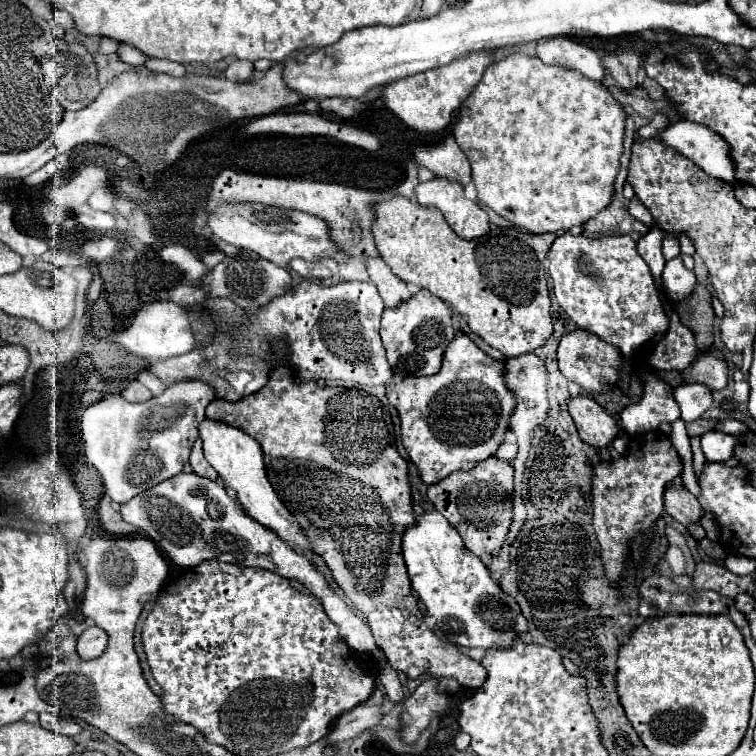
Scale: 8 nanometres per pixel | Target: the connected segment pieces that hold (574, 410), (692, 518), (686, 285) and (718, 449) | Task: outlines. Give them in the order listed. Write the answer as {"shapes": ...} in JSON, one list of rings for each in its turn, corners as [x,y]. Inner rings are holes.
{"shapes":[[[[588,395],[568,399],[568,411],[576,423],[582,441],[594,447],[606,447],[620,433],[616,421]]],[[[668,487],[664,493],[666,513],[682,525],[698,523],[704,515],[700,501],[686,487]]],[[[674,257],[666,263],[664,273],[662,273],[662,281],[664,281],[664,291],[672,303],[682,301],[686,295],[692,293],[692,289],[696,285],[694,273],[684,267],[680,257]]],[[[708,431],[700,437],[700,443],[702,443],[702,451],[704,451],[706,459],[720,463],[734,455],[736,437],[720,433],[720,431]]]]}

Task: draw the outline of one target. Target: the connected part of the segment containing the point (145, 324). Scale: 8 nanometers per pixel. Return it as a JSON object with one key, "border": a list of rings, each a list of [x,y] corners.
{"border":[[[154,301],[154,303],[144,305],[136,313],[132,325],[128,329],[124,329],[122,333],[112,335],[112,341],[126,347],[128,353],[138,355],[138,357],[148,357],[152,361],[162,359],[162,357],[176,357],[176,355],[188,353],[196,347],[192,329],[190,329],[190,321],[188,321],[188,311],[184,307],[168,303],[168,301]]]}

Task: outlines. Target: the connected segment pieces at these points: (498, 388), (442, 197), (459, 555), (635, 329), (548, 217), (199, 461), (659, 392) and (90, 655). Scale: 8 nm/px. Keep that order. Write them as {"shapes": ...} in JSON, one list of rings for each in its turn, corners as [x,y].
{"shapes":[[[[456,333],[456,337],[450,341],[442,357],[442,369],[436,375],[410,377],[402,383],[388,385],[386,395],[400,413],[402,445],[418,467],[422,481],[428,485],[440,483],[452,471],[472,469],[476,463],[492,457],[504,441],[508,419],[514,411],[514,395],[506,393],[506,385],[502,385],[502,363],[494,361],[490,355],[478,349],[464,333]]],[[[444,177],[420,183],[416,187],[416,201],[424,207],[440,209],[446,223],[462,239],[478,239],[490,229],[486,211],[466,199],[462,185],[450,183]]],[[[424,511],[416,525],[406,529],[402,553],[412,589],[436,621],[436,631],[450,643],[458,647],[506,649],[512,647],[516,637],[528,633],[528,621],[514,597],[490,577],[488,567],[464,547],[458,531],[438,511]]],[[[562,233],[556,237],[548,251],[548,271],[554,281],[554,295],[560,307],[568,313],[568,317],[582,329],[596,333],[604,341],[616,345],[626,357],[632,357],[642,343],[650,341],[652,337],[666,333],[670,327],[670,319],[664,311],[664,297],[662,291],[656,287],[654,275],[650,273],[648,263],[640,257],[636,249],[636,241],[632,237],[602,237],[602,239],[588,239],[584,235],[570,235]]],[[[508,55],[502,61],[496,61],[486,69],[482,81],[476,85],[476,89],[470,93],[470,97],[460,107],[460,117],[452,129],[452,135],[460,149],[466,153],[470,167],[472,167],[472,183],[478,189],[478,201],[504,219],[512,221],[516,227],[524,229],[526,233],[550,233],[550,231],[568,231],[574,225],[584,225],[588,219],[598,215],[610,201],[614,191],[614,179],[620,167],[620,155],[622,155],[622,139],[624,139],[624,121],[626,111],[618,105],[618,101],[610,95],[610,91],[598,83],[590,81],[588,77],[582,77],[578,71],[560,69],[558,65],[546,65],[538,57],[528,55]]],[[[198,439],[198,441],[194,443],[194,447],[192,447],[190,465],[192,465],[194,473],[198,473],[198,475],[206,475],[206,477],[210,477],[210,479],[216,479],[216,477],[218,477],[218,475],[214,473],[214,467],[208,465],[206,459],[204,459],[204,453],[202,453],[202,441],[200,441],[200,439]]],[[[654,375],[644,377],[644,395],[634,407],[622,411],[622,429],[630,435],[658,429],[660,423],[674,423],[680,417],[680,407],[674,401],[672,387]]],[[[88,627],[80,637],[78,637],[78,655],[82,659],[96,659],[104,653],[108,641],[106,641],[106,631],[100,627]]]]}

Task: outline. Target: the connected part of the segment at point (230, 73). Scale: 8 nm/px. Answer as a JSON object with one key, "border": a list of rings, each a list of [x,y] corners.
{"border":[[[234,61],[226,69],[226,77],[230,81],[248,81],[252,75],[254,75],[254,63],[248,63],[248,61]]]}

